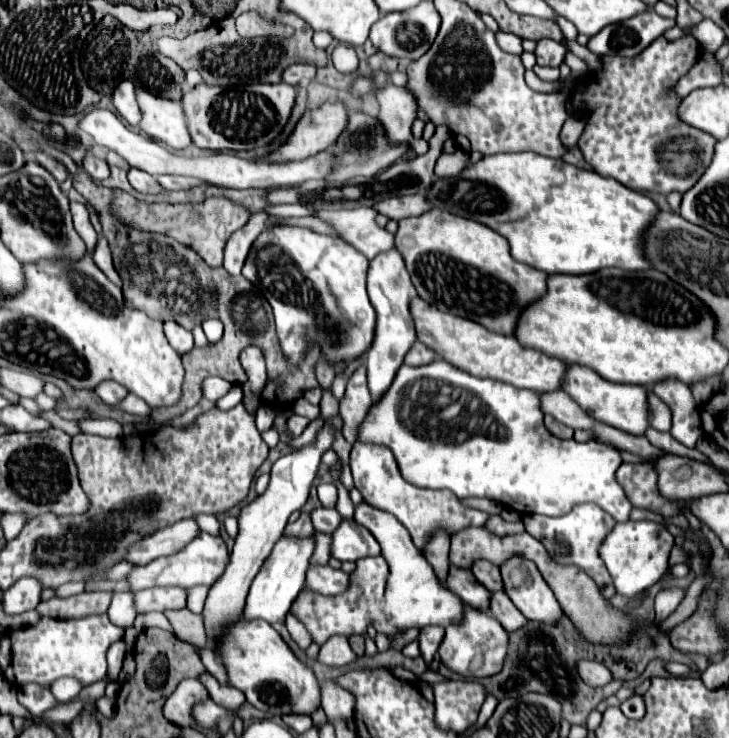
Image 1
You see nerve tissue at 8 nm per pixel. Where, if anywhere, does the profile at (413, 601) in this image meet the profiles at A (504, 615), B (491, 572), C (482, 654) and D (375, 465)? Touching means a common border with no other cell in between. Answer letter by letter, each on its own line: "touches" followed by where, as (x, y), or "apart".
A: apart
B: apart
C: touches (462, 621)
D: touches (398, 520)

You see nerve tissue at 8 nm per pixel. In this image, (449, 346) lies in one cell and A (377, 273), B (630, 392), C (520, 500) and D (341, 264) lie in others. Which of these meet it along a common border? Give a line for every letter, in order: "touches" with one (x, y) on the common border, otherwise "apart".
A: touches (413, 317)
B: touches (566, 377)
C: touches (487, 377)
D: apart

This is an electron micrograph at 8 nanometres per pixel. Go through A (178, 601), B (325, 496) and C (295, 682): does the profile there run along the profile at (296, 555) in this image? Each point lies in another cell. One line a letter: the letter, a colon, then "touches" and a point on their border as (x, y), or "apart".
A: apart
B: apart
C: touches (257, 620)

